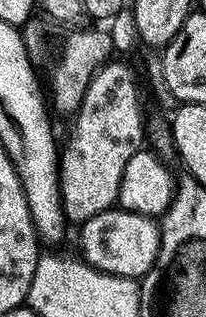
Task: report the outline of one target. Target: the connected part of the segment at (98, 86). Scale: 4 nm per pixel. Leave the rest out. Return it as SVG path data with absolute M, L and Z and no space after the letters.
M107 60L106 64L94 70L84 91L84 99L77 113L73 114L74 126L70 129L70 138L66 146L63 144L60 149L58 191L62 197L62 214L70 223L81 223L92 219L92 215L100 215L105 209L115 208L124 167L128 159L143 148L148 137L148 121L145 116L142 118L142 93L138 90L138 77L124 62L114 60Z

